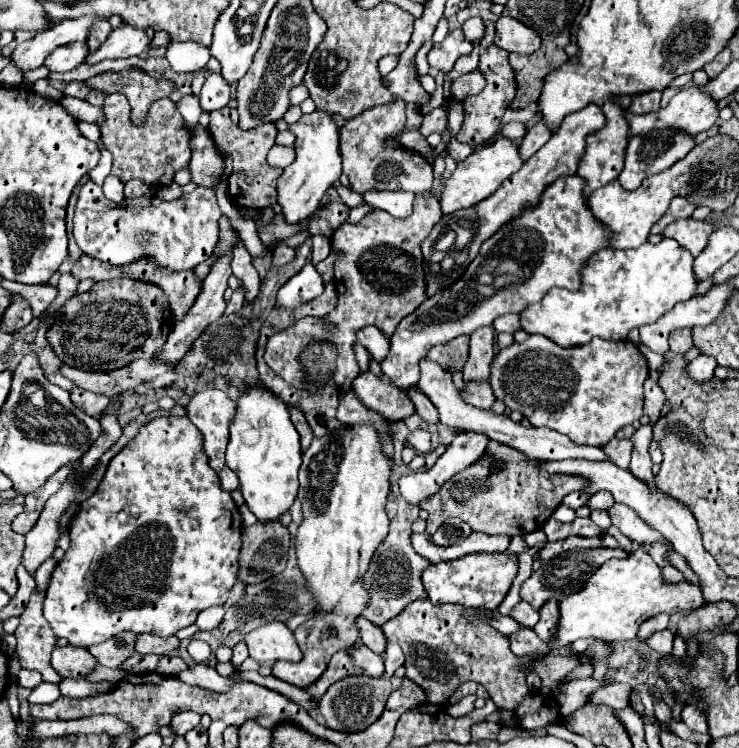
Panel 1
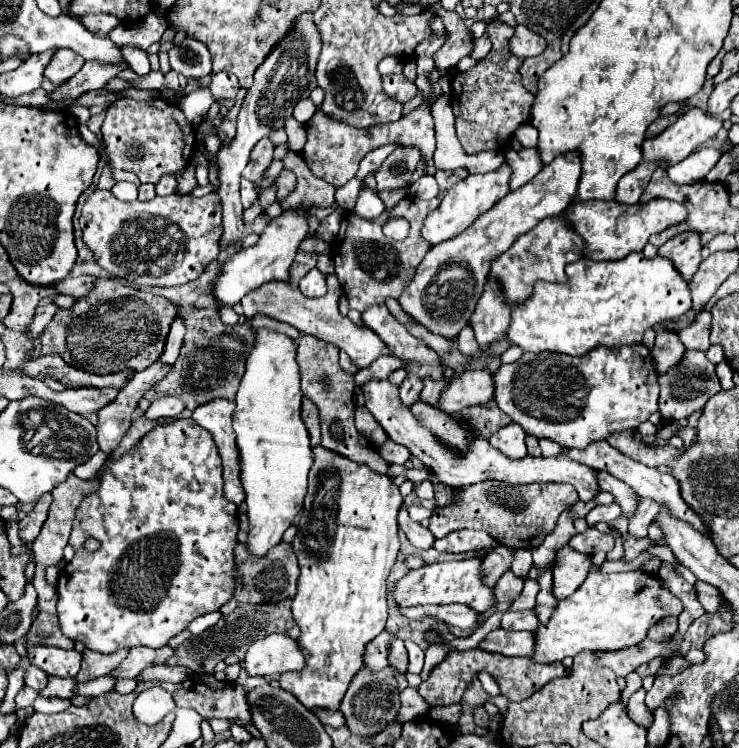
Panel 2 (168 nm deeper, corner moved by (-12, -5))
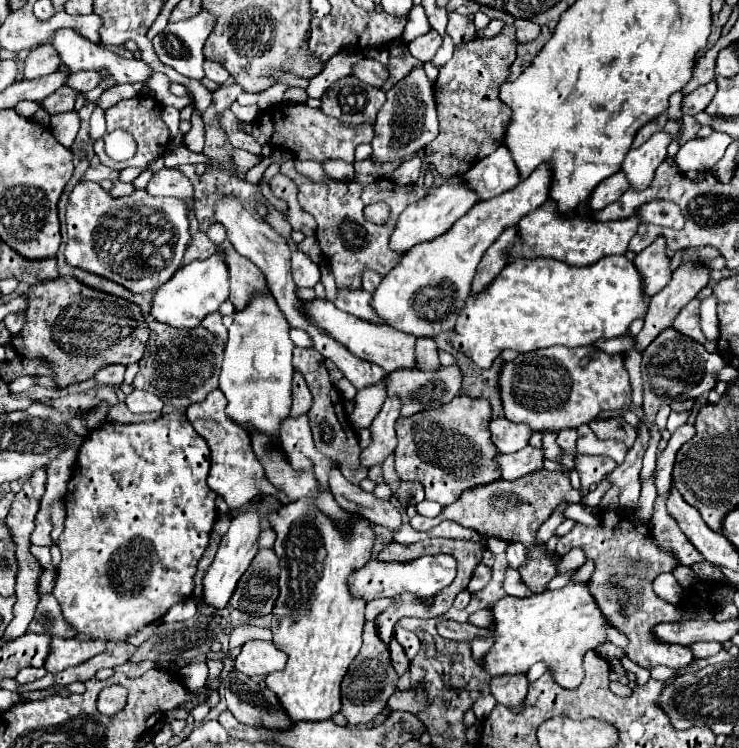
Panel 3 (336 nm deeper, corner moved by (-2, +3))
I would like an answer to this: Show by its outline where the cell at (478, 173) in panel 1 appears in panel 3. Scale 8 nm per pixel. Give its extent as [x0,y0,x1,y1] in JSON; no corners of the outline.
[390,181,478,253]

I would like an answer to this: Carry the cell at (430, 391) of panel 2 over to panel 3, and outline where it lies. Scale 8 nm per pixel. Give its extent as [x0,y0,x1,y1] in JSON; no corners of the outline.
[416,337,442,371]

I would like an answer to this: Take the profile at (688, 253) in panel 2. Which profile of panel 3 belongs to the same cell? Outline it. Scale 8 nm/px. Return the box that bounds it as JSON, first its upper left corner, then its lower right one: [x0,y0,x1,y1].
[634,237,672,297]

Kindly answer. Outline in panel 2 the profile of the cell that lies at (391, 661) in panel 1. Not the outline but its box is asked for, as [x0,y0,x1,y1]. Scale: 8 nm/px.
[406,641,424,673]

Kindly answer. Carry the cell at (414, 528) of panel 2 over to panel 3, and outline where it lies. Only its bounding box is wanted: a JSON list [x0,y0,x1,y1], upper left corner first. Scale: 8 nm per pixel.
[330,471,402,533]

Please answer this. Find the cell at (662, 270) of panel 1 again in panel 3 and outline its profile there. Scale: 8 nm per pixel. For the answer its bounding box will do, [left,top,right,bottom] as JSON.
[450,255,648,369]

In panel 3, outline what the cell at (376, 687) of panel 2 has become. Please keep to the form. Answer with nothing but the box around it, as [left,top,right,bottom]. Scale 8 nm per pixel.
[340,621,398,725]

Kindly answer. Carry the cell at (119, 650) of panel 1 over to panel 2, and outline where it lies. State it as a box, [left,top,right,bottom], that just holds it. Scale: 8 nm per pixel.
[74,649,128,681]

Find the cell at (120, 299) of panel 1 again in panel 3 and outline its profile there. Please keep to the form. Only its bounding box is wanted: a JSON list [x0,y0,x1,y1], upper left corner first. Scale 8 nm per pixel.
[10,277,150,387]

